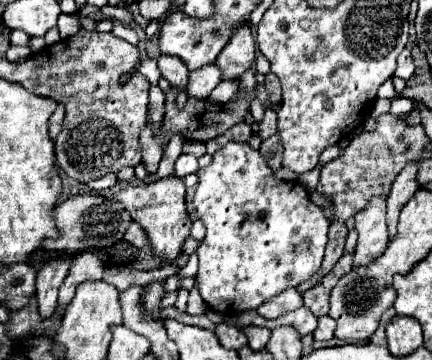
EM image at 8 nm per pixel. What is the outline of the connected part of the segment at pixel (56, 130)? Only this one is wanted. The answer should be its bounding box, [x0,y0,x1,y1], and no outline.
[50,106,64,138]

